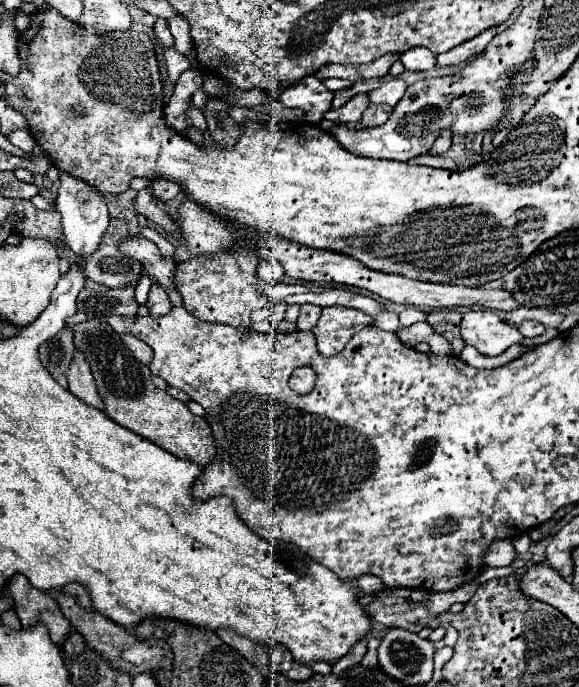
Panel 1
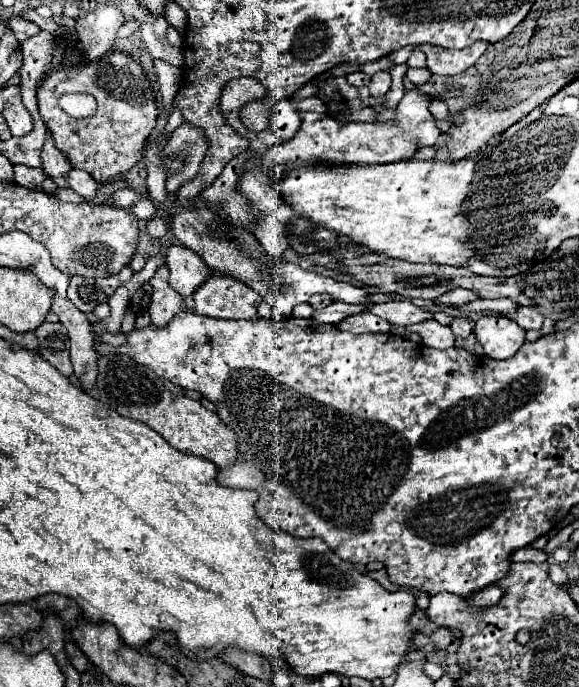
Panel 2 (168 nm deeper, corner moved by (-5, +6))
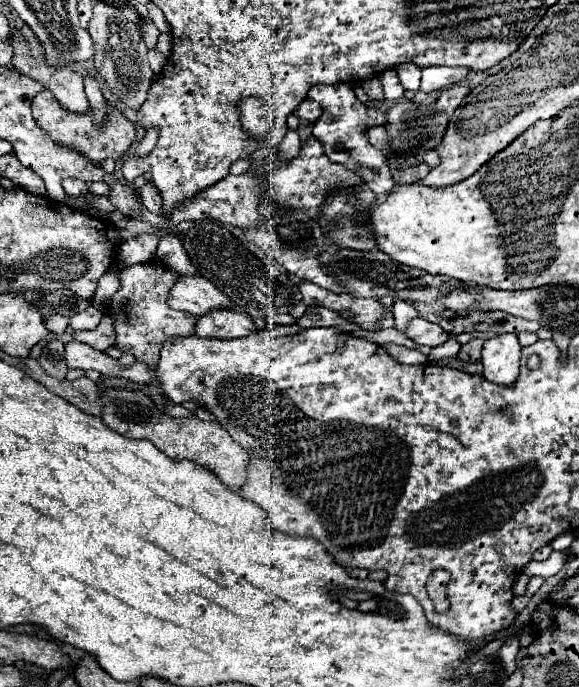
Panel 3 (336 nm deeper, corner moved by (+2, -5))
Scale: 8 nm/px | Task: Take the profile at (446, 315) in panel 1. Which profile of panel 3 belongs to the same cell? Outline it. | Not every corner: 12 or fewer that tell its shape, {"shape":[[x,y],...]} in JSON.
{"shape":[[471,338],[461,346],[457,360],[477,362],[481,356],[481,338]]}

